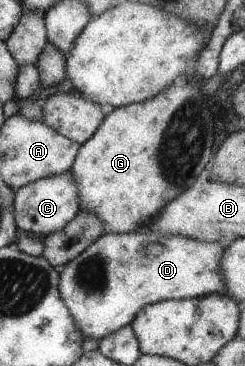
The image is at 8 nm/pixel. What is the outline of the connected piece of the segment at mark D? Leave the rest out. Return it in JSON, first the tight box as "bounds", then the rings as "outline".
{"bounds":[59,231,226,341],"outline":[[[152,231],[105,233],[59,269],[59,295],[84,338],[99,341],[104,335],[133,323],[136,313],[148,304],[225,294],[224,275],[220,271],[220,259],[224,251],[226,247],[221,242],[201,242],[181,235],[158,235]]]}

